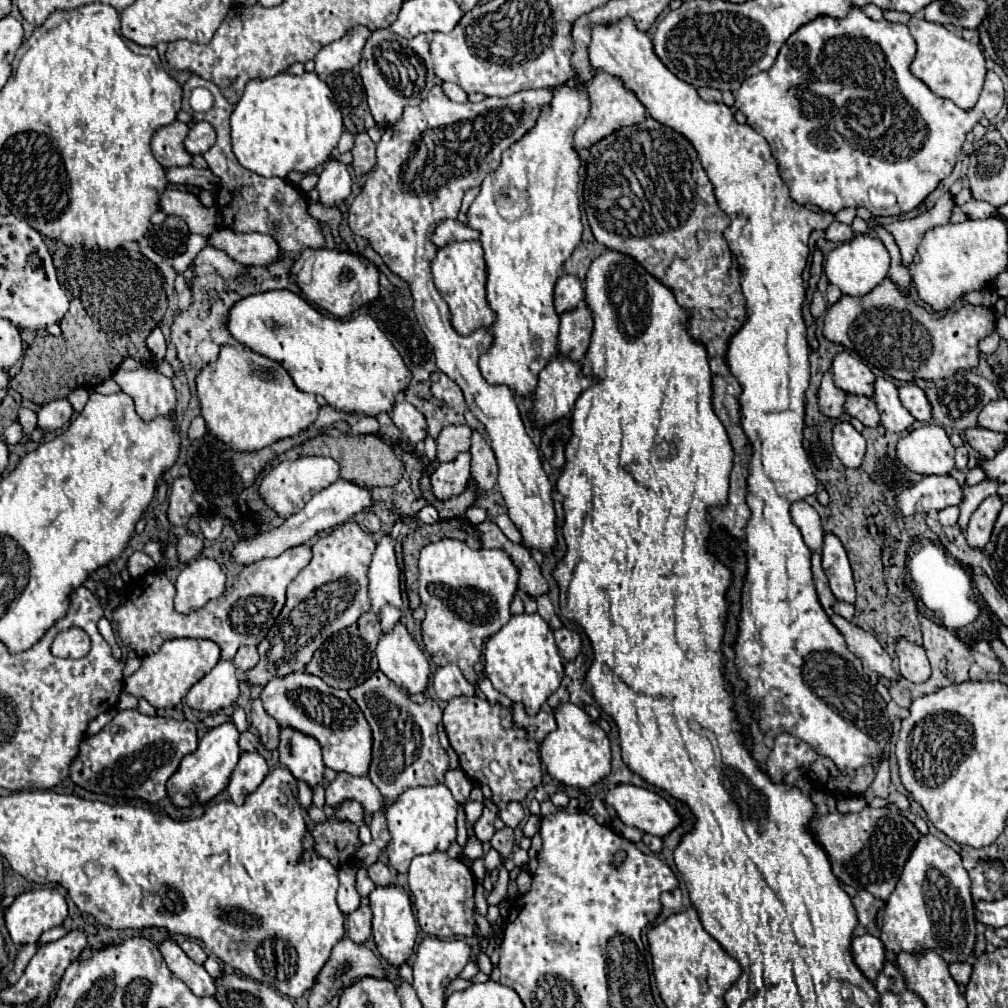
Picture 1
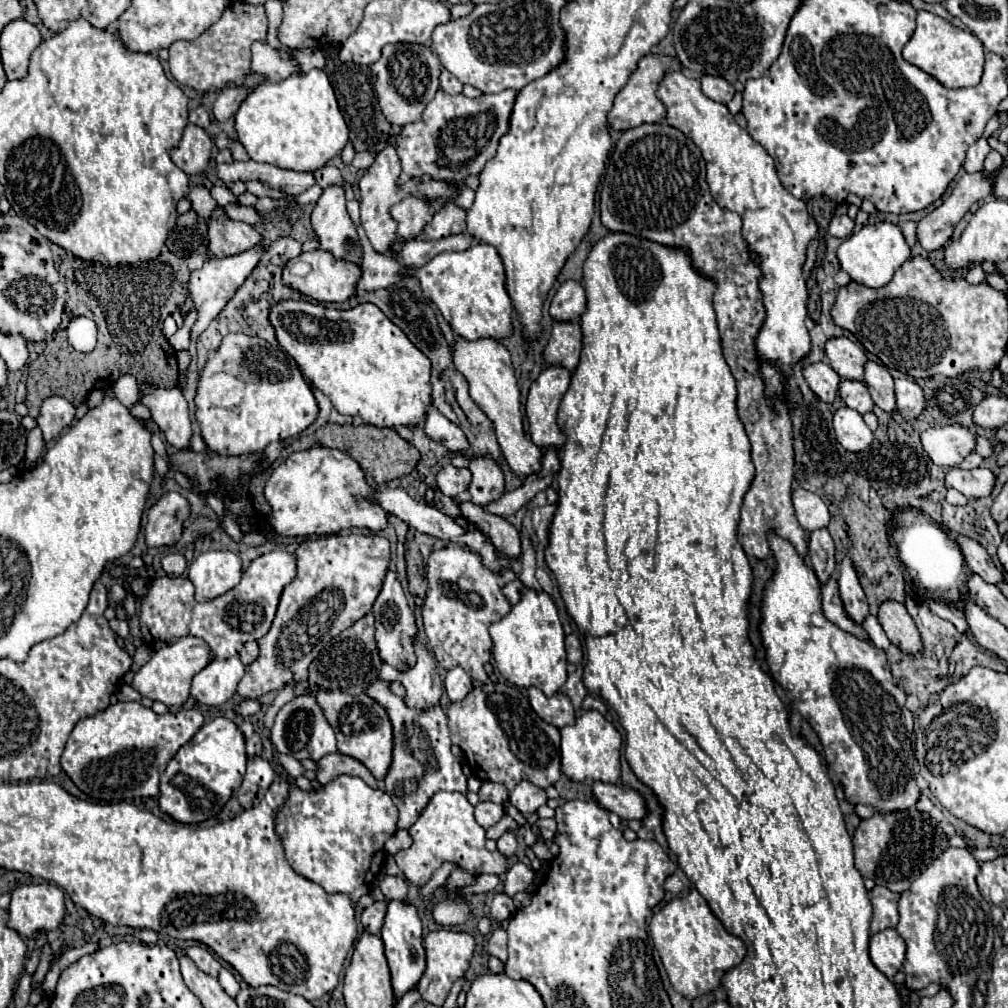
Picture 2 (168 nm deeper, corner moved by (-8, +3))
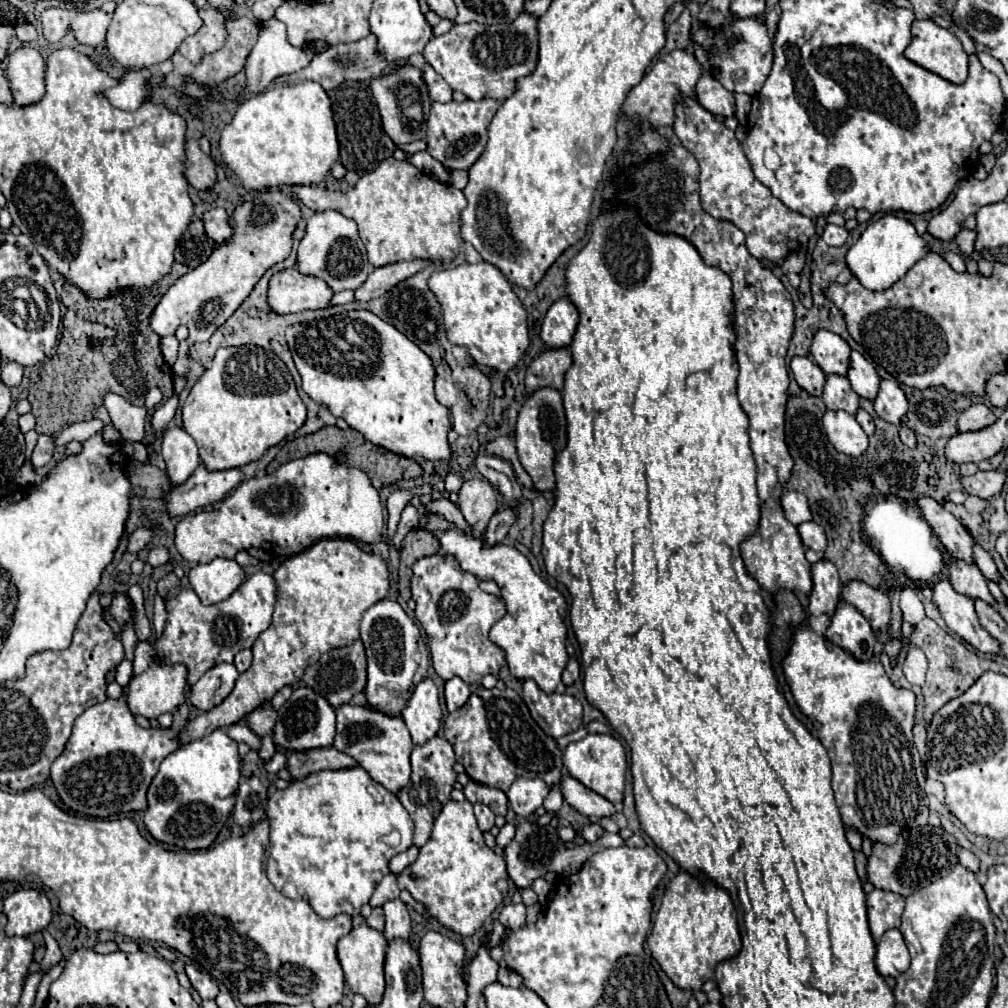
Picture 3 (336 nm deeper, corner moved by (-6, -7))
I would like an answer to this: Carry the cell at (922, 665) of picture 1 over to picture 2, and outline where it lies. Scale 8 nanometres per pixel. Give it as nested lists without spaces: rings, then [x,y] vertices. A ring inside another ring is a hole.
[[[894,600],[880,602],[876,620],[884,628],[888,640],[892,644],[896,644],[902,652],[916,654],[922,648],[916,624],[910,618],[910,614],[906,612],[906,608],[904,608],[902,602],[894,602]]]

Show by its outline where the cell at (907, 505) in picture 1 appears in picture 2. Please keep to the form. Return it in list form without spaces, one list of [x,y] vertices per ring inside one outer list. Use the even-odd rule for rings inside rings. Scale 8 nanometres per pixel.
[[[982,466],[974,470],[952,468],[946,474],[946,486],[960,490],[966,498],[990,496],[994,484],[996,484],[996,476],[988,468],[982,468]]]

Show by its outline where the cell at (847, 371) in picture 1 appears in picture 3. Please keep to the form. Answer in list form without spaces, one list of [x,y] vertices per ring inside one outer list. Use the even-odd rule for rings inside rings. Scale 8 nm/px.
[[[828,330],[816,332],[816,336],[812,340],[812,348],[810,348],[814,362],[826,374],[838,374],[838,376],[848,374],[850,352],[852,352],[852,348],[848,346],[848,342]]]

